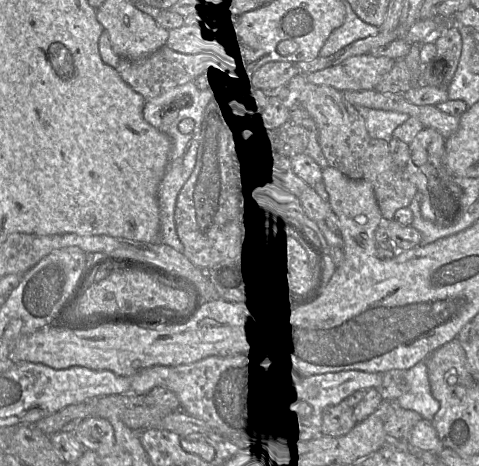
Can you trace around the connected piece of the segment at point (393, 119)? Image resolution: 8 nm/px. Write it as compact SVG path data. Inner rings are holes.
M353 105L363 116L366 129L373 138L384 139L389 142L393 138L393 131L409 119L406 113L373 109Z

